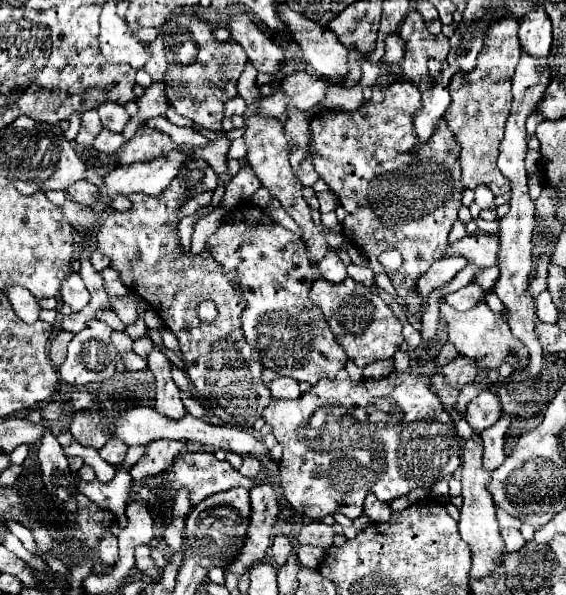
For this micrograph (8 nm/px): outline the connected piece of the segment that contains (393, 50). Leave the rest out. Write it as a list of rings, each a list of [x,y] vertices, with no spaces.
[[[389,35],[389,37],[385,39],[385,57],[383,57],[381,63],[397,65],[397,63],[401,61],[403,53],[405,53],[403,47],[405,47],[405,43],[403,43],[403,39],[401,39],[399,35]]]

